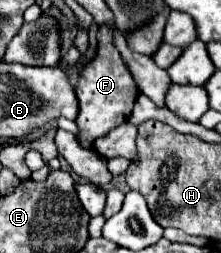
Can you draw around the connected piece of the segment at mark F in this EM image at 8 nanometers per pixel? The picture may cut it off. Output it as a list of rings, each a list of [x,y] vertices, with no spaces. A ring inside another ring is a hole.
[[[101,25],[97,31],[97,55],[85,63],[81,67],[77,85],[75,85],[75,95],[79,101],[79,115],[75,119],[77,127],[79,127],[79,135],[77,141],[81,143],[81,147],[87,147],[107,135],[111,129],[115,129],[117,125],[121,125],[123,121],[129,119],[135,99],[139,97],[139,89],[135,85],[135,79],[131,75],[131,71],[127,69],[121,53],[115,49],[113,43],[113,29],[111,25]]]

